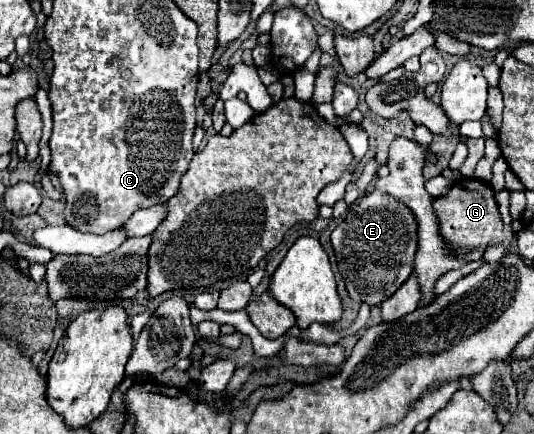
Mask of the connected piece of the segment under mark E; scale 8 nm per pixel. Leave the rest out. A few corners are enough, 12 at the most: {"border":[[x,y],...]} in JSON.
{"border":[[372,189],[332,231],[348,295],[380,305],[414,271],[418,221]]}

